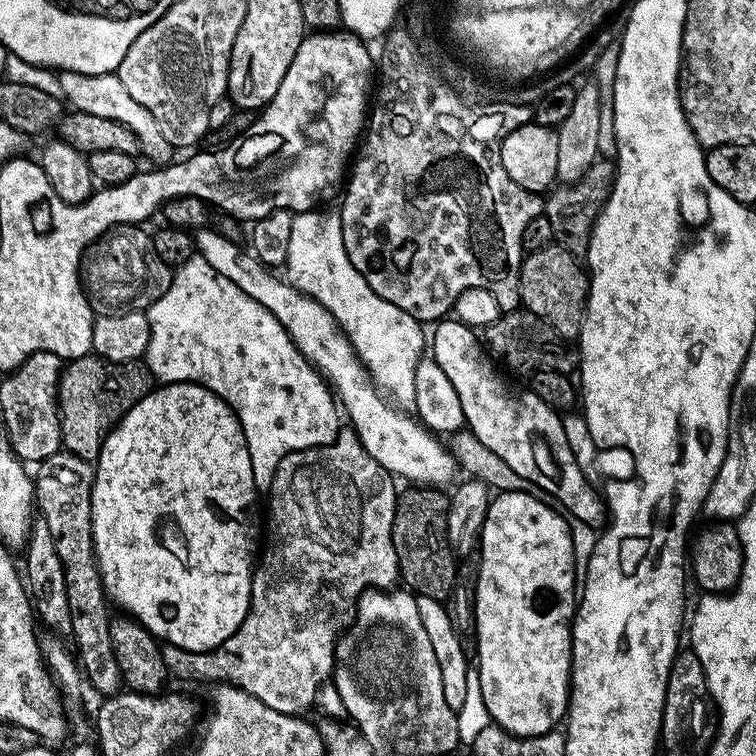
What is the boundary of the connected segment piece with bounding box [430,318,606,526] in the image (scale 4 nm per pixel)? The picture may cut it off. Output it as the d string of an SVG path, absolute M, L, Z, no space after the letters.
M444 318L433 328L436 329L430 332L430 356L442 366L446 378L454 382L454 390L458 390L467 431L475 434L486 450L498 454L514 474L541 488L539 491L555 501L572 520L603 525L605 501L597 489L597 493L592 489L591 482L584 477L587 476L585 469L574 458L574 450L570 450L570 442L566 442L561 413L542 402L536 392L511 388L500 377L497 361L486 351L481 337L462 321Z

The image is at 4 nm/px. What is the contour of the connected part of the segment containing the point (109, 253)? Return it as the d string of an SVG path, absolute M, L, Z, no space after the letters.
M119 224L110 228L87 249L82 260L82 283L88 299L105 313L144 312L166 290L172 281L173 269L154 250L152 232L144 226Z

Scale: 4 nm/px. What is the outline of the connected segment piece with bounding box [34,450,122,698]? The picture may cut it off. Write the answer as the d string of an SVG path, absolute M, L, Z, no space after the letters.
M61 450L50 454L50 458L39 461L37 472L34 472L34 504L43 520L50 526L50 535L54 537L54 546L58 549L58 558L62 558L62 566L66 574L66 592L70 598L72 611L72 632L76 636L75 647L78 649L78 663L83 675L92 683L101 697L107 698L121 691L122 681L118 670L118 658L114 658L114 646L110 646L110 601L104 591L104 583L100 577L100 567L96 561L94 550L94 534L92 533L92 478L94 468L89 461L78 458L74 453Z

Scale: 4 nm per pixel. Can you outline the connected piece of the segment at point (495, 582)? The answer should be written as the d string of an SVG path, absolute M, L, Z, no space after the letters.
M502 492L491 497L486 522L483 530L480 531L478 545L480 569L476 575L475 659L480 660L478 671L480 685L482 686L482 702L486 702L489 721L515 736L541 736L553 731L557 727L556 723L559 720L561 723L565 719L568 710L568 698L572 682L572 626L570 621L575 617L578 603L578 577L576 575L576 559L574 558L574 542L568 525L569 521L547 499L532 492Z

